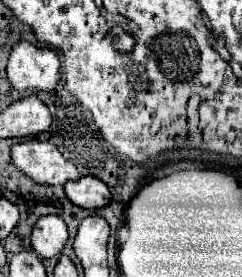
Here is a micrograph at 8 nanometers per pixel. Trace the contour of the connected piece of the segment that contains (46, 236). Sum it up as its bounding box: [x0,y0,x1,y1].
[32,216,68,258]

